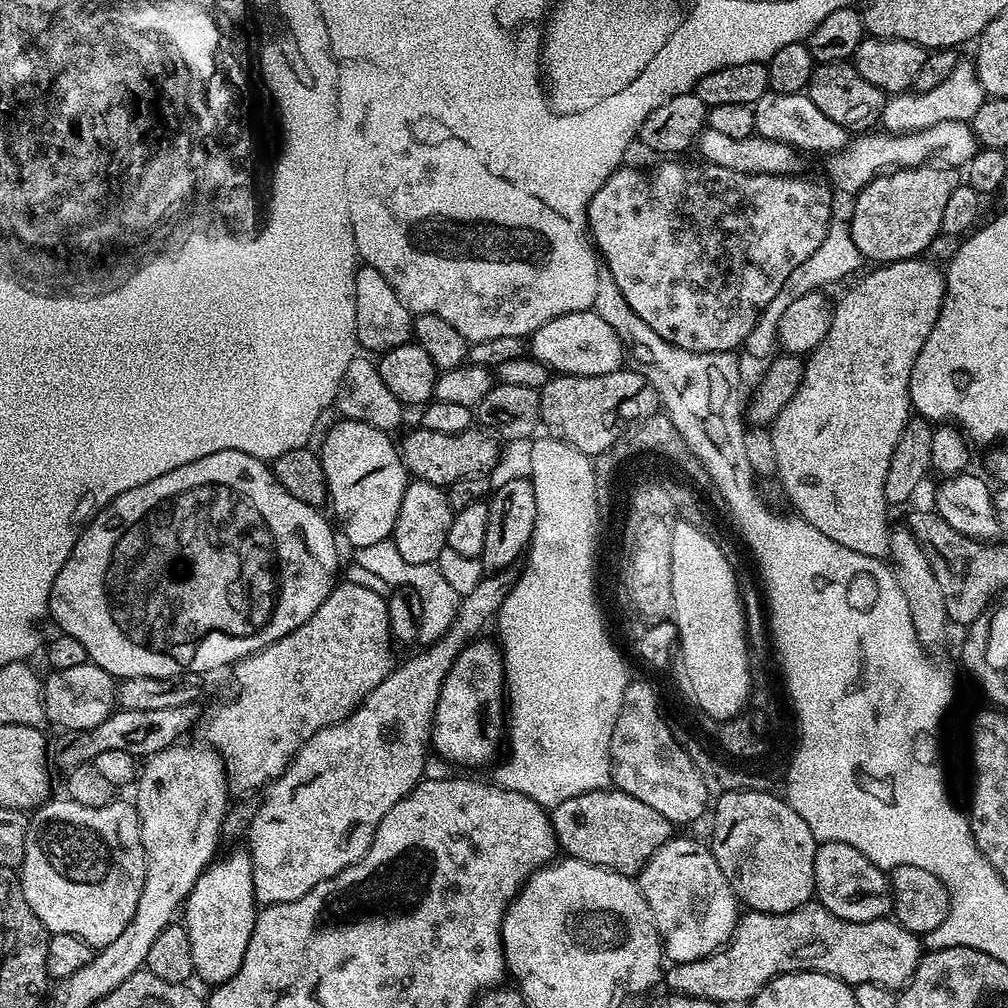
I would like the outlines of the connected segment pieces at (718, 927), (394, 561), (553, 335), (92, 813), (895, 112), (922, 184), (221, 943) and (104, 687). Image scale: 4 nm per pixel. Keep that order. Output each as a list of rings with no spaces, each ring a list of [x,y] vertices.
[[[679,838],[666,841],[646,861],[638,873],[638,883],[660,931],[663,955],[669,956],[673,965],[689,964],[720,951],[736,929],[736,895],[707,843]]]
[[[391,538],[382,542],[373,542],[371,546],[362,546],[355,549],[354,555],[356,555],[356,564],[362,571],[377,576],[382,583],[389,584],[389,589],[393,590],[400,587],[416,588],[422,600],[419,639],[425,645],[431,646],[440,637],[445,636],[448,627],[456,619],[456,609],[460,607],[461,597],[446,582],[435,563],[415,564],[414,562],[406,562],[406,558],[402,558],[402,554],[396,549],[395,540]]]
[[[595,312],[562,314],[536,329],[530,337],[532,359],[542,362],[561,376],[597,376],[621,371],[626,364],[626,349],[614,330]]]
[[[67,798],[49,799],[31,813],[28,821],[28,841],[24,862],[20,865],[20,885],[30,902],[30,910],[38,914],[52,934],[74,934],[93,949],[105,948],[134,918],[138,898],[144,889],[146,862],[140,819],[135,803],[113,802],[106,806],[78,806]]]
[[[961,59],[950,71],[950,76],[944,82],[939,83],[934,89],[928,92],[921,92],[919,95],[915,91],[909,90],[899,94],[892,94],[885,99],[884,109],[880,115],[879,123],[883,131],[893,134],[903,134],[906,132],[921,132],[930,126],[938,126],[938,122],[971,122],[974,114],[978,114],[978,106],[986,98],[986,93],[982,82],[976,73],[976,65],[971,59]]]
[[[925,166],[891,172],[889,176],[879,176],[861,192],[855,193],[850,229],[854,245],[863,259],[868,262],[876,260],[872,262],[886,265],[924,254],[931,240],[941,234],[946,201],[950,199],[950,194],[954,194],[957,183],[957,169]]]
[[[232,852],[225,860],[219,860],[205,868],[182,909],[182,923],[190,934],[190,954],[194,954],[194,973],[208,986],[219,986],[238,974],[242,958],[246,958],[246,946],[250,946],[250,934],[254,934],[258,911],[251,852]]]
[[[89,661],[80,666],[49,673],[44,685],[44,705],[49,721],[65,731],[88,730],[104,722],[115,711],[118,686],[115,677]]]

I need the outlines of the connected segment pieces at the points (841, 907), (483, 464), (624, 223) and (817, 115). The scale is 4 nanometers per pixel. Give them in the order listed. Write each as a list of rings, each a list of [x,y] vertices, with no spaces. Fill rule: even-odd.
[[[846,842],[817,843],[814,854],[815,899],[830,914],[850,922],[870,922],[887,917],[892,912],[890,880],[885,869],[880,868],[866,854],[846,846]]]
[[[417,426],[408,437],[402,440],[404,465],[415,479],[436,484],[447,489],[459,480],[474,480],[483,477],[500,460],[500,448],[497,437],[473,426],[458,434],[438,434],[430,429]]]
[[[660,164],[647,176],[636,168],[621,166],[606,178],[606,182],[590,198],[588,203],[587,231],[590,233],[591,243],[606,269],[607,275],[618,282],[618,290],[622,290],[622,298],[630,302],[630,310],[658,334],[658,338],[666,338],[674,346],[691,352],[736,352],[745,343],[747,335],[754,330],[767,303],[774,298],[774,294],[781,290],[783,282],[802,262],[805,262],[822,240],[826,238],[828,226],[834,220],[832,215],[833,189],[827,183],[819,184],[816,180],[803,180],[800,174],[792,174],[783,181],[784,188],[768,188],[769,177],[750,172],[735,172],[729,168],[704,169],[695,168],[692,164]]]
[[[770,90],[754,107],[756,109],[756,132],[768,140],[788,144],[804,154],[807,152],[835,154],[843,152],[848,145],[850,139],[848,129],[826,118],[826,114],[822,114],[822,110],[818,110],[818,106],[814,106],[814,102],[810,102],[810,98],[804,92],[778,94]]]

